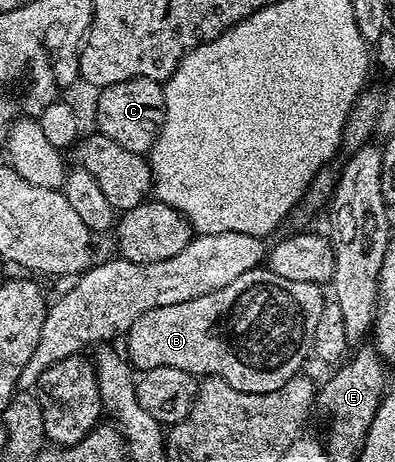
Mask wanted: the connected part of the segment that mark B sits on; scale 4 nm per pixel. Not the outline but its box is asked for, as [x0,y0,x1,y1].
[126,267,326,391]

